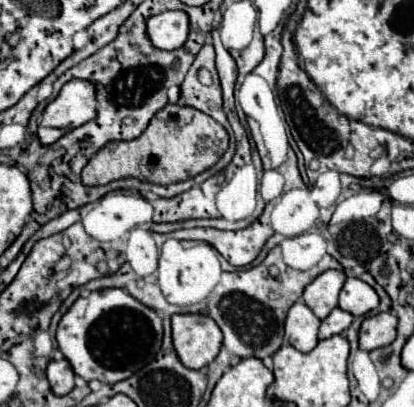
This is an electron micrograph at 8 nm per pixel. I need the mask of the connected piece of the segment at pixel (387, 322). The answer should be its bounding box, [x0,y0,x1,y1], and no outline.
[360,311,398,351]

